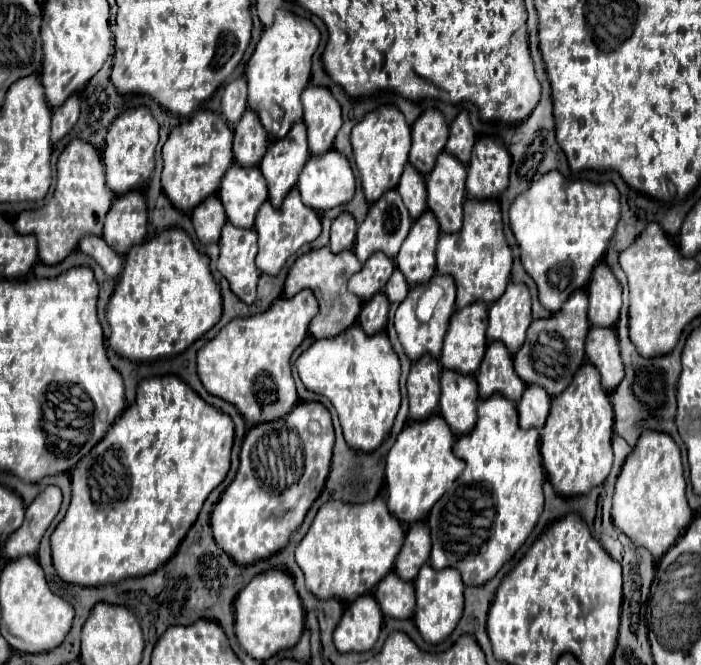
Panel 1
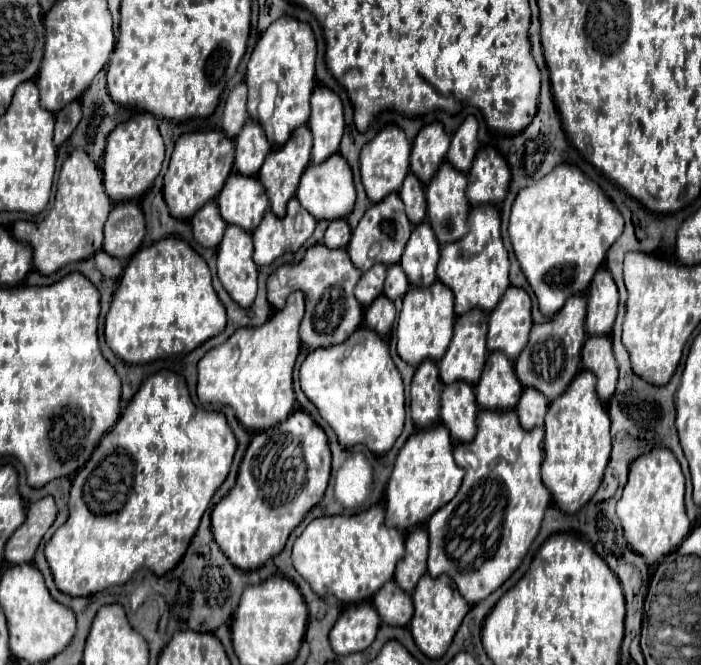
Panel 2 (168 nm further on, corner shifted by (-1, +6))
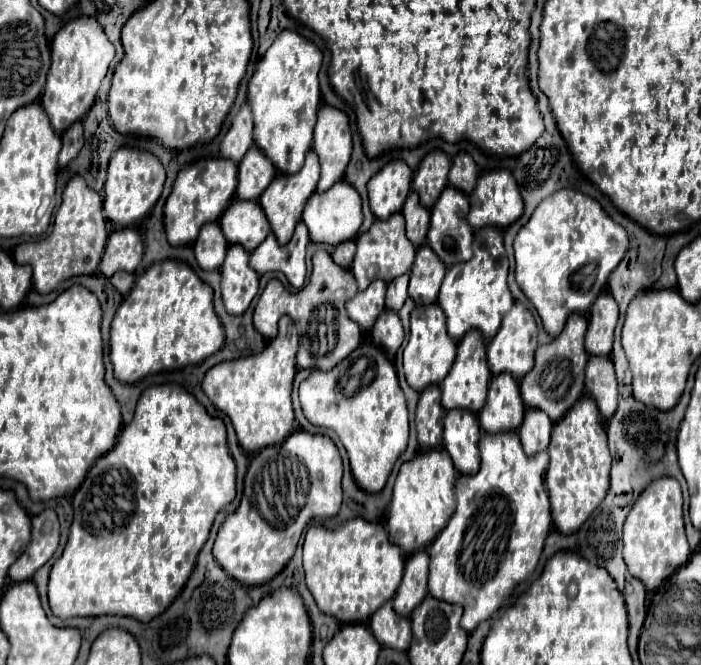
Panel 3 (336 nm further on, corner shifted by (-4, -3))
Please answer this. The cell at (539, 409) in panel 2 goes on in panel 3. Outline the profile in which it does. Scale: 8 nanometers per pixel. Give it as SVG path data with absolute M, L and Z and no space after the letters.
M527 409L523 425L519 427L519 437L521 437L523 449L527 451L527 455L535 455L535 453L547 449L547 443L551 437L551 427L553 427L553 423L545 411Z

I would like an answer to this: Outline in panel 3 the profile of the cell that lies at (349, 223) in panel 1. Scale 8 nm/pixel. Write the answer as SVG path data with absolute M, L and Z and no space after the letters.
M349 239L349 241L343 241L343 243L335 245L335 251L333 251L331 257L333 257L333 261L335 261L337 265L349 269L353 255L355 255L355 241Z

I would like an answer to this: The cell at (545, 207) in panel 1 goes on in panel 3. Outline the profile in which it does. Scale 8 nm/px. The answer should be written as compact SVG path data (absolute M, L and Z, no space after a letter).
M559 189L535 207L513 241L515 279L551 337L559 335L569 313L587 315L591 303L605 291L607 277L619 265L627 247L627 231L607 217L595 199L579 191Z

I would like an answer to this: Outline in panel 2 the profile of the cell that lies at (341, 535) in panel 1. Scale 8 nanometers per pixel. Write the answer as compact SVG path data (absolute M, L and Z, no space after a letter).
M380 506L374 510L366 510L360 516L350 516L350 518L346 516L316 518L304 528L304 532L296 538L294 548L292 548L294 568L312 586L312 590L316 590L316 594L320 596L332 594L340 602L348 602L348 604L362 602L368 596L372 598L372 594L376 594L376 590L380 590L384 582L392 580L400 558L404 558L404 534L384 524L384 510Z

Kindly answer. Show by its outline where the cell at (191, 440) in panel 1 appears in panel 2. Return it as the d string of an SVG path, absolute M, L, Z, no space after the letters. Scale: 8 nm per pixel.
M180 374L148 376L122 418L72 480L68 520L54 532L44 550L56 588L68 596L92 596L110 586L126 584L140 568L148 568L156 576L172 570L196 534L212 496L224 484L234 452L236 438L224 414L198 410Z

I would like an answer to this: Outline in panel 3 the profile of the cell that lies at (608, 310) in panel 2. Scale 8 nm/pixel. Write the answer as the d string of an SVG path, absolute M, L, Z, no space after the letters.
M601 293L589 311L589 329L585 335L585 347L589 355L609 357L617 319L619 309L615 299L609 293Z

